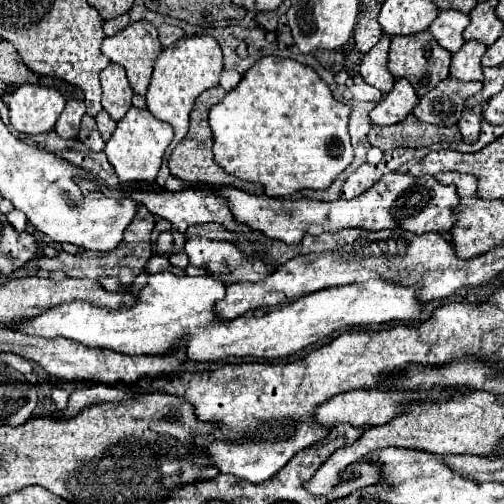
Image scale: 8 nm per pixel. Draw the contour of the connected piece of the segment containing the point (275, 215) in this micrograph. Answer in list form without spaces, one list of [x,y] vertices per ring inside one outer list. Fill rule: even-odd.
[[[387,173],[379,183],[375,183],[371,189],[367,189],[365,193],[361,193],[359,197],[355,199],[349,199],[349,201],[343,201],[343,199],[337,199],[337,201],[331,201],[331,203],[325,203],[325,201],[317,201],[317,199],[307,199],[307,197],[299,197],[299,199],[275,199],[275,197],[257,197],[257,195],[249,195],[241,189],[235,189],[235,187],[217,187],[217,193],[221,193],[227,203],[229,203],[229,209],[231,213],[235,215],[235,219],[239,223],[247,223],[251,229],[257,229],[261,231],[265,237],[269,239],[279,239],[287,245],[297,245],[301,243],[303,235],[309,233],[309,235],[321,235],[321,233],[335,233],[335,231],[341,231],[341,229],[365,229],[365,231],[383,231],[383,229],[405,229],[405,231],[411,231],[411,233],[449,233],[449,229],[453,227],[455,223],[455,213],[453,213],[453,207],[457,205],[459,197],[457,197],[457,189],[455,185],[443,185],[439,183],[435,177],[429,177],[429,175],[421,175],[421,177],[415,177],[415,175],[409,175],[409,173]]]

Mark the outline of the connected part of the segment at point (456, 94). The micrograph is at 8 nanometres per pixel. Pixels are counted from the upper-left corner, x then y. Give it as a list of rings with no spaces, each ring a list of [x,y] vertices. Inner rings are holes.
[[[447,77],[435,89],[421,97],[419,105],[413,109],[413,115],[423,123],[451,127],[459,121],[467,97],[481,91],[481,87],[483,85],[479,81],[469,83],[459,81],[455,77]]]

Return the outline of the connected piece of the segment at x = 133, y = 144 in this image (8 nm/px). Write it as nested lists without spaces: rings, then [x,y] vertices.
[[[131,107],[127,115],[117,123],[117,129],[113,131],[111,139],[105,145],[107,159],[113,165],[119,177],[119,183],[125,185],[133,181],[139,181],[139,183],[155,181],[159,167],[163,163],[163,153],[169,147],[171,139],[173,139],[173,127],[169,127],[169,123],[155,119],[147,109]]]

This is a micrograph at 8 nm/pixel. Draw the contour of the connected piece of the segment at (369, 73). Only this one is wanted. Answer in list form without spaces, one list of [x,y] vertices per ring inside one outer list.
[[[383,35],[379,43],[365,53],[359,69],[361,77],[369,85],[377,87],[381,93],[389,93],[389,89],[393,89],[393,83],[395,83],[395,77],[387,69],[387,51],[389,51],[389,37]]]

